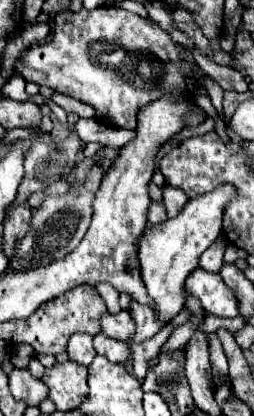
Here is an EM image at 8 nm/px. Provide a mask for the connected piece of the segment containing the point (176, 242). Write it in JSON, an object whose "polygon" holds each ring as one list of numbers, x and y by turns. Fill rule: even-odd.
{"polygon":[[228,184,224,188,216,188,214,192,198,196,196,200,188,200,184,210,176,218,156,226,148,226,144,230,144,238,140,240,138,246,138,258,148,294,150,298,156,300,158,318,154,316,152,308,142,308,140,304,134,302,130,314,136,322,136,336,126,342,128,346,152,338,164,326,164,322,172,320,184,308,184,280,190,272,198,268,200,254,218,238,222,230,222,210,224,204,228,204,228,200,232,198,232,194,236,194,236,190]]}

